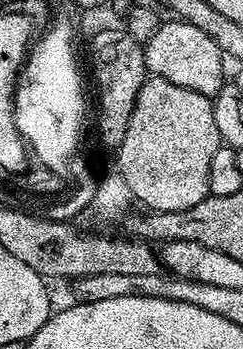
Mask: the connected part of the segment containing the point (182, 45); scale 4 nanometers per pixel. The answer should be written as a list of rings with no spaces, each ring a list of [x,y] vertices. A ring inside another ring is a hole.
[[[177,19],[163,20],[154,36],[145,43],[144,64],[149,74],[166,79],[174,85],[193,89],[208,98],[215,98],[217,92],[225,86],[224,65],[226,59],[223,52],[214,44],[214,39],[207,36],[197,26]]]

